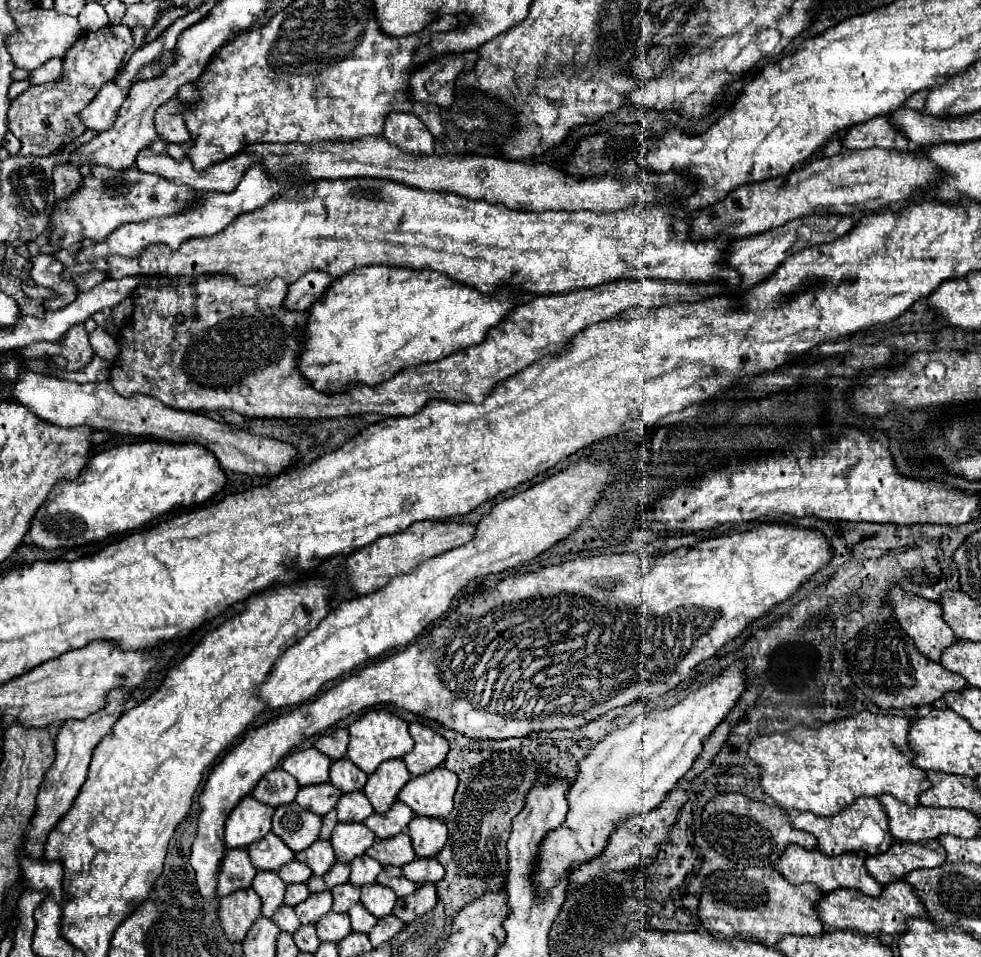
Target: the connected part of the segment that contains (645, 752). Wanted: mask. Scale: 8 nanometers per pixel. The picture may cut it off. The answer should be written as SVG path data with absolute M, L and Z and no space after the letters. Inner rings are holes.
M734 663L724 675L704 683L672 709L648 717L642 715L628 727L610 733L578 763L578 779L566 795L570 805L566 821L560 829L548 833L540 845L540 869L536 871L538 889L552 889L564 871L600 855L618 821L636 813L650 813L664 801L668 791L690 771L704 747L704 739L726 719L742 695L742 669L742 663Z

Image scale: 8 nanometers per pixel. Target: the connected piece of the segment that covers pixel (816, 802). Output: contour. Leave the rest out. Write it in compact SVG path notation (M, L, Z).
M870 711L856 713L838 721L824 723L820 727L796 725L784 733L760 735L750 745L750 759L760 767L760 787L762 791L778 801L786 809L810 811L816 815L836 815L848 807L856 797L876 797L882 793L894 795L898 801L914 807L918 805L918 795L930 787L926 773L912 765L912 751L906 747L906 733L910 721L898 715L876 715Z

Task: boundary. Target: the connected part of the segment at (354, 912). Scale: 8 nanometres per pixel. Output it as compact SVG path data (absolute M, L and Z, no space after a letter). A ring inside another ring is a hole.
M356 903L350 911L348 911L348 915L350 915L350 919L352 919L352 931L356 931L356 933L370 933L370 929L376 925L376 917L372 917L366 909L364 909L364 905L360 905L360 903Z

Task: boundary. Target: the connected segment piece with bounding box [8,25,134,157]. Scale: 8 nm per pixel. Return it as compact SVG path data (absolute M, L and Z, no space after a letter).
M106 25L98 31L84 31L80 35L80 39L76 41L76 45L72 49L68 49L66 57L64 57L64 77L62 81L56 83L44 83L44 85L34 85L32 89L26 89L20 97L16 97L8 109L8 127L10 131L20 139L22 149L18 155L50 155L56 153L56 149L60 149L62 145L74 141L76 137L80 137L84 133L84 125L80 123L80 119L76 117L76 113L80 113L88 103L92 103L92 99L96 97L96 93L100 91L100 87L108 81L114 81L120 63L124 59L124 53L128 51L128 47L132 47L132 29L126 25Z

